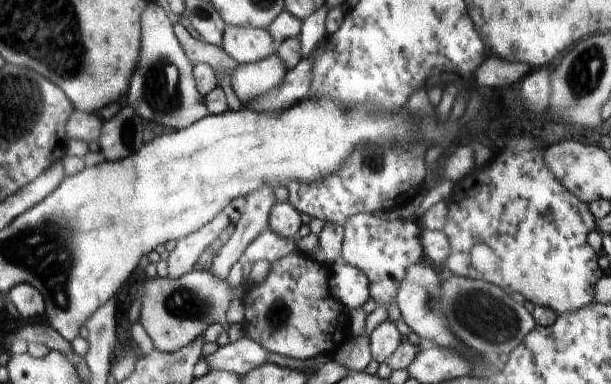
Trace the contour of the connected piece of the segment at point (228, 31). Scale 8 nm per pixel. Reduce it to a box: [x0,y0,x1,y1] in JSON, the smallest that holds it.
[220,26,272,64]

